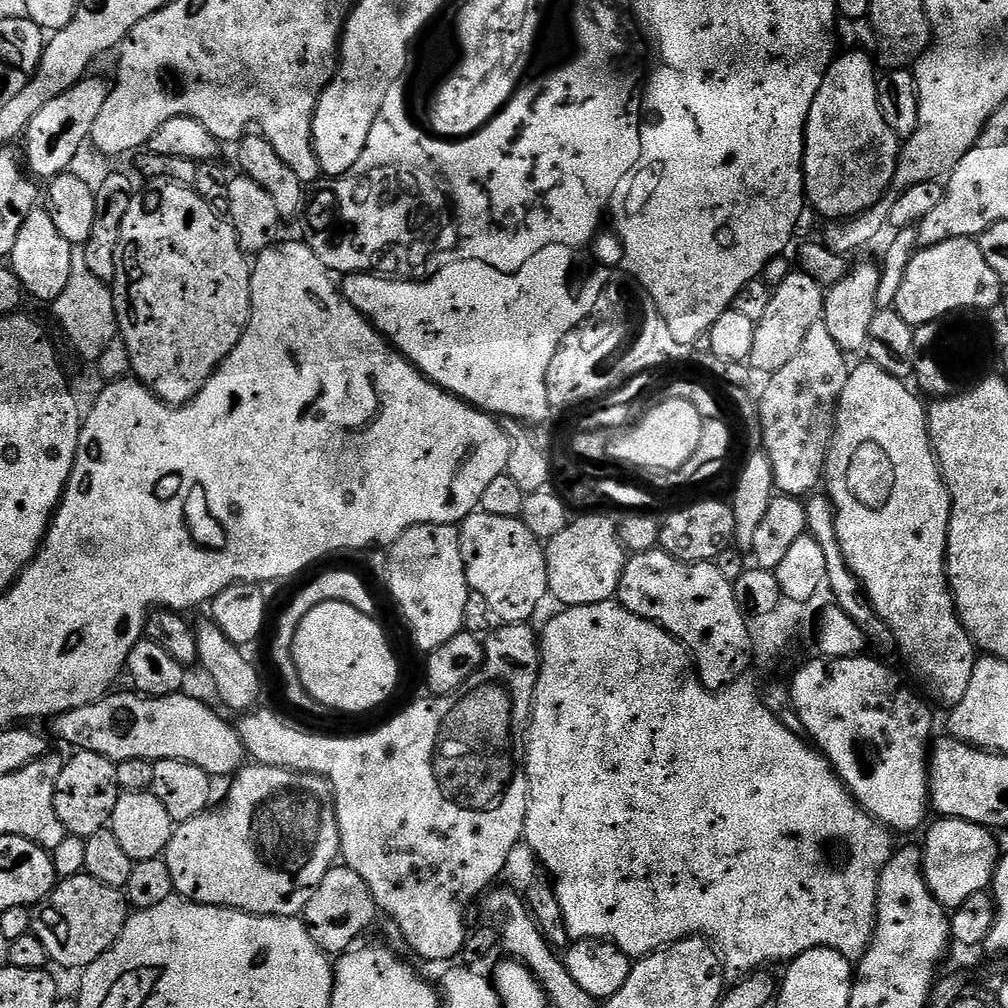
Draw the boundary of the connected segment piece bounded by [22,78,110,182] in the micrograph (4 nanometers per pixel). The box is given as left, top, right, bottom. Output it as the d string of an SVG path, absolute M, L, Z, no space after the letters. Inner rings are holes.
M80 80L66 94L58 94L54 102L49 102L34 114L22 137L22 160L27 171L37 181L51 182L56 176L63 176L73 167L80 147L86 144L94 130L94 121L98 118L102 106L106 106L106 98L110 91L109 81ZM44 180L44 181L43 181Z

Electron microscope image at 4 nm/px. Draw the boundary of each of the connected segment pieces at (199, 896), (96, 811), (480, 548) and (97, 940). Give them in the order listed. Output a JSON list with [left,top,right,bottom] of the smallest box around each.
[[162,762,340,917],[53,751,120,838],[458,510,549,624],[31,874,130,968]]

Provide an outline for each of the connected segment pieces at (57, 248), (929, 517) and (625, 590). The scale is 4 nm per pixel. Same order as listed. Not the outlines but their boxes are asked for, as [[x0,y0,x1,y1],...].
[[10,206,72,302],[823,362,978,706],[618,550,750,692]]

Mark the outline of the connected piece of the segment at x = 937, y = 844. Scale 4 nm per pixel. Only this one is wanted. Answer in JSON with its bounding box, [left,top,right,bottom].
[921,817,1000,910]

